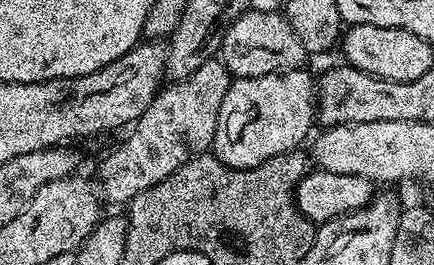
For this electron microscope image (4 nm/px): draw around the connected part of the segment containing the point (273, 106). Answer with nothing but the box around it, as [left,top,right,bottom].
[211,69,318,168]

